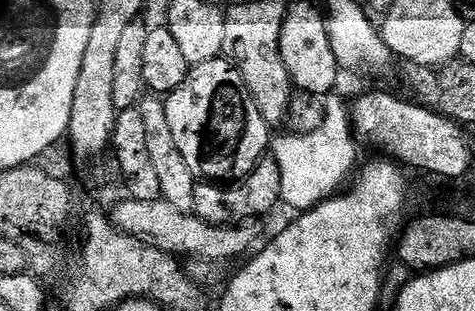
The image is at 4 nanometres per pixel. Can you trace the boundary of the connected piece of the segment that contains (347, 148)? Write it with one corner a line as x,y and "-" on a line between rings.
337,95
324,101
325,118
322,127
310,134
293,132
290,137
280,137
271,142
270,153
278,163
278,171
282,171
281,202
295,211
307,211
320,202
328,200
341,188
340,184
348,177
348,172
356,165
357,138
350,116
349,106

